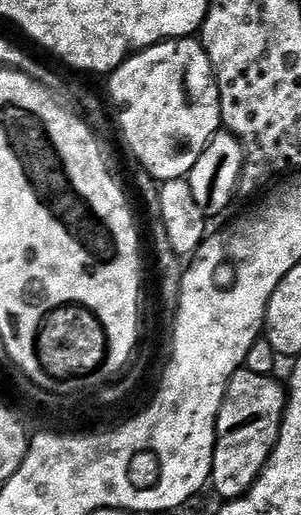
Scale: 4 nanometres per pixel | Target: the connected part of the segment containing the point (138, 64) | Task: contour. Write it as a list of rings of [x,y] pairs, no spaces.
[[[196,38],[167,39],[164,43],[148,47],[146,51],[130,55],[112,71],[107,82],[114,105],[121,107],[121,135],[130,153],[156,181],[166,183],[186,178],[195,161],[199,161],[203,149],[207,149],[218,131],[222,130],[219,85],[213,76],[211,61]]]

